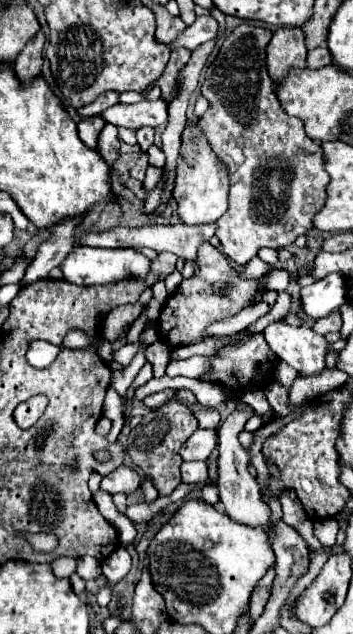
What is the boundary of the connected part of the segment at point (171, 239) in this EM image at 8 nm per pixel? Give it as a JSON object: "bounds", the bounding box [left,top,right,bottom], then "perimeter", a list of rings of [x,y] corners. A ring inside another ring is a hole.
{"bounds":[80,224,216,274],"perimeter":[[[152,224],[144,228],[122,228],[116,226],[108,232],[88,232],[80,236],[80,246],[94,246],[94,248],[126,248],[126,246],[148,246],[156,252],[172,252],[182,260],[192,260],[194,262],[194,274],[198,274],[198,264],[196,264],[196,252],[198,246],[206,240],[210,240],[216,232],[216,224],[198,224],[198,226],[188,226],[188,224],[174,224],[174,226],[162,226],[162,224]]]}

